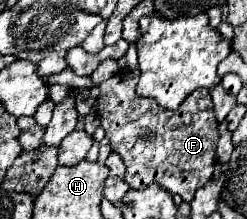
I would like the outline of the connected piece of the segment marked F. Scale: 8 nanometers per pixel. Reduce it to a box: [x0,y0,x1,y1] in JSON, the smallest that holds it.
[95,70,219,202]

